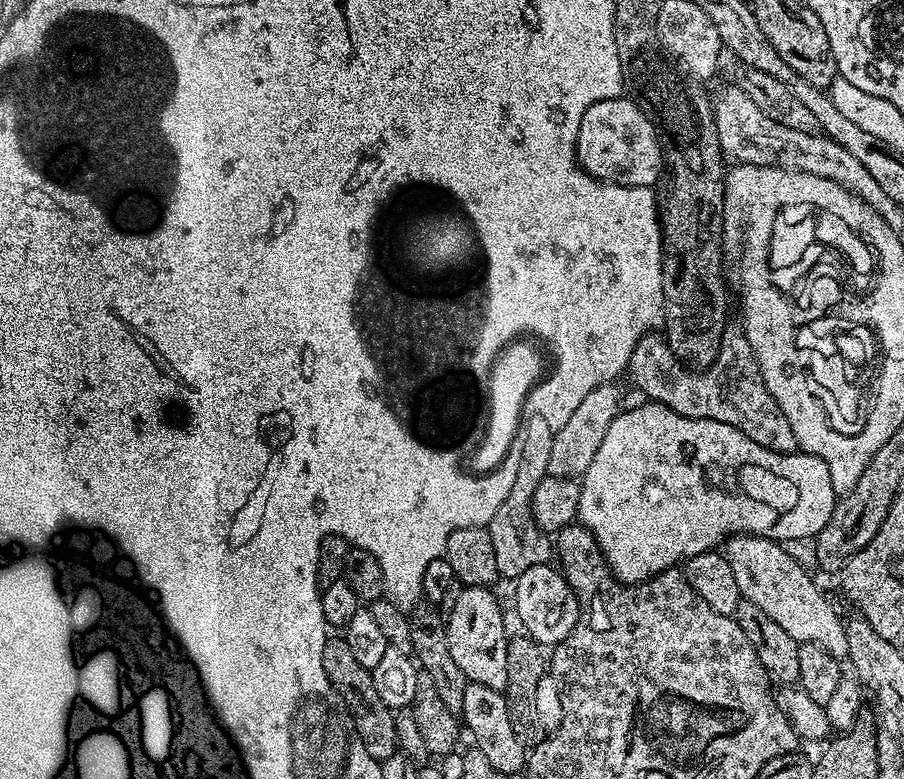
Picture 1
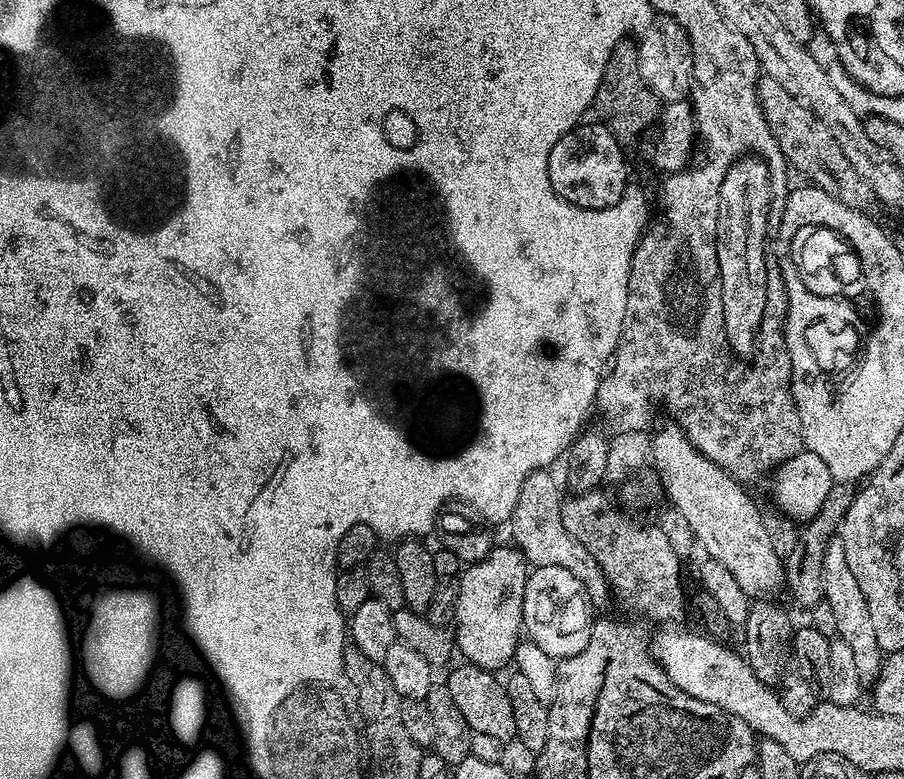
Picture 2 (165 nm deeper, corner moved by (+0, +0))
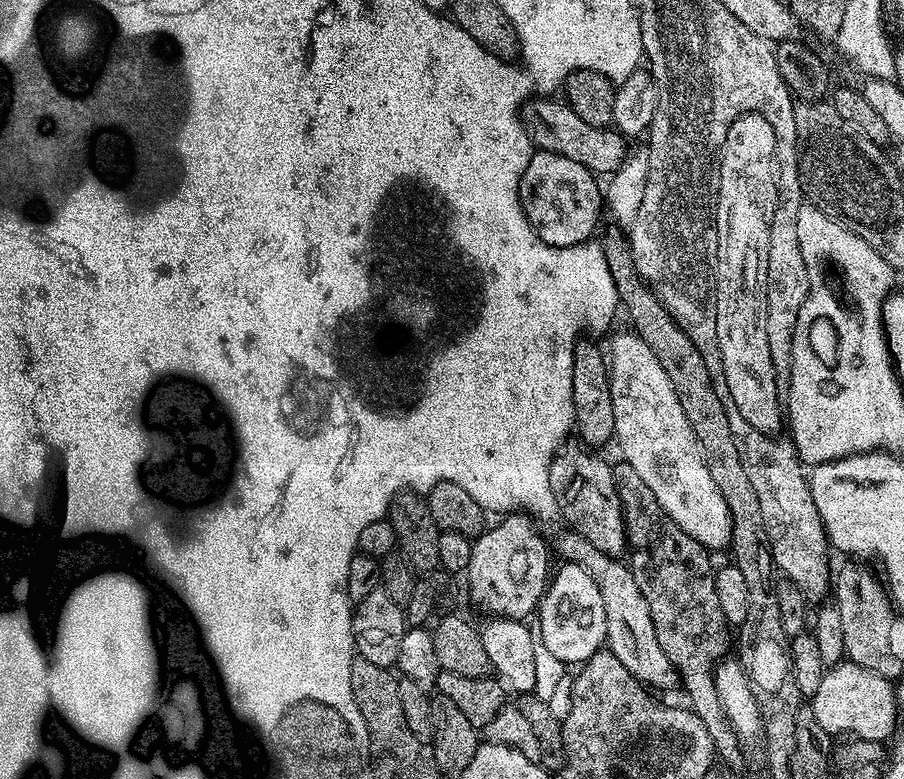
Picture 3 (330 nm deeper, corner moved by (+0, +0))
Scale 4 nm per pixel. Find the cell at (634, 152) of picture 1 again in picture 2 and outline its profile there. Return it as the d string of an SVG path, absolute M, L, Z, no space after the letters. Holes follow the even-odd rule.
M581 122L565 134L550 150L548 173L552 189L566 202L579 208L605 208L614 206L624 197L624 189L629 187L628 164L624 161L621 141L603 122L587 124Z

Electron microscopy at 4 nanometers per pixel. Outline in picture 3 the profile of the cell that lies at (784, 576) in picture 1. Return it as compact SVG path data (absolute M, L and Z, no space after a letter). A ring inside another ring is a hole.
M627 331L618 333L612 340L612 352L610 348L615 439L620 440L623 463L638 470L642 482L658 498L658 506L690 538L709 550L727 549L732 543L730 510L706 466L698 434L690 430L682 402L674 394L674 382L670 382L658 358L654 358L654 350L635 331Z

